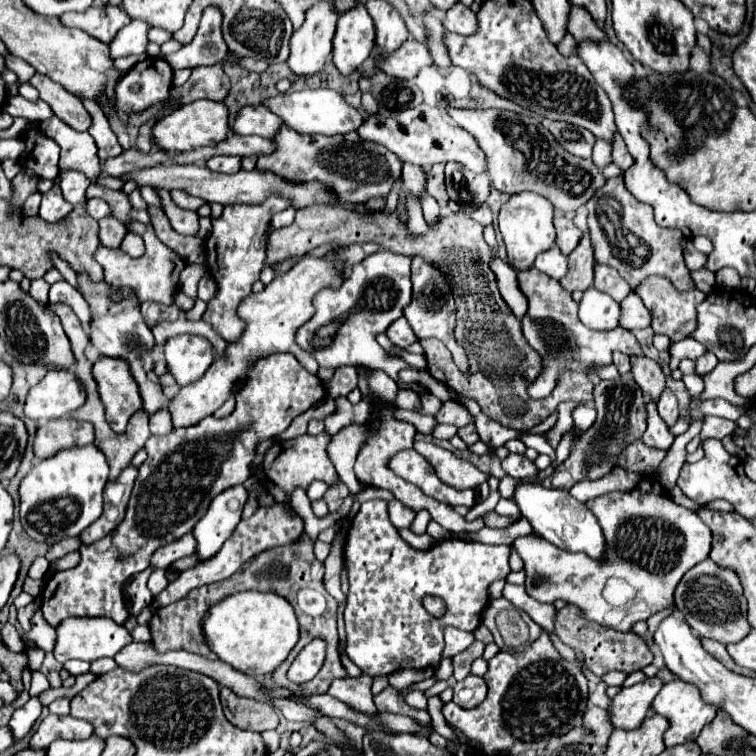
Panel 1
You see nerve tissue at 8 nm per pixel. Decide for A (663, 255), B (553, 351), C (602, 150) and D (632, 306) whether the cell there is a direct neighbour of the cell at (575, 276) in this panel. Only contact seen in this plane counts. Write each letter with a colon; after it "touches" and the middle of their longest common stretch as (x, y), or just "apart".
A: touches (592, 246)
B: touches (564, 288)
C: apart
D: apart

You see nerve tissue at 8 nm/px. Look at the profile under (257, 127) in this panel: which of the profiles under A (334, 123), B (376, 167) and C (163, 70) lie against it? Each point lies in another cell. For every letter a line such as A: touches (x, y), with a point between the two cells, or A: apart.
A: touches (274, 113)
B: touches (277, 131)
C: apart

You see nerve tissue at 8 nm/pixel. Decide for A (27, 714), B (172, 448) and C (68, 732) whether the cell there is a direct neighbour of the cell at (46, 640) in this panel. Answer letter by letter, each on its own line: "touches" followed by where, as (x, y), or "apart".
A: apart
B: touches (46, 620)
C: apart

